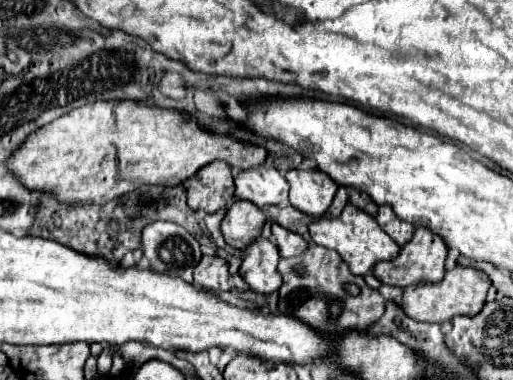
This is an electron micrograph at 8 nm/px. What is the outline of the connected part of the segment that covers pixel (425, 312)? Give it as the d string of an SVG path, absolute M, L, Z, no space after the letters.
M456 266L454 270L448 270L442 282L436 284L420 284L420 286L408 286L404 290L402 298L402 308L404 312L418 320L418 322L444 322L450 320L452 316L474 316L482 310L486 302L486 294L490 288L490 278L476 268L464 268Z

